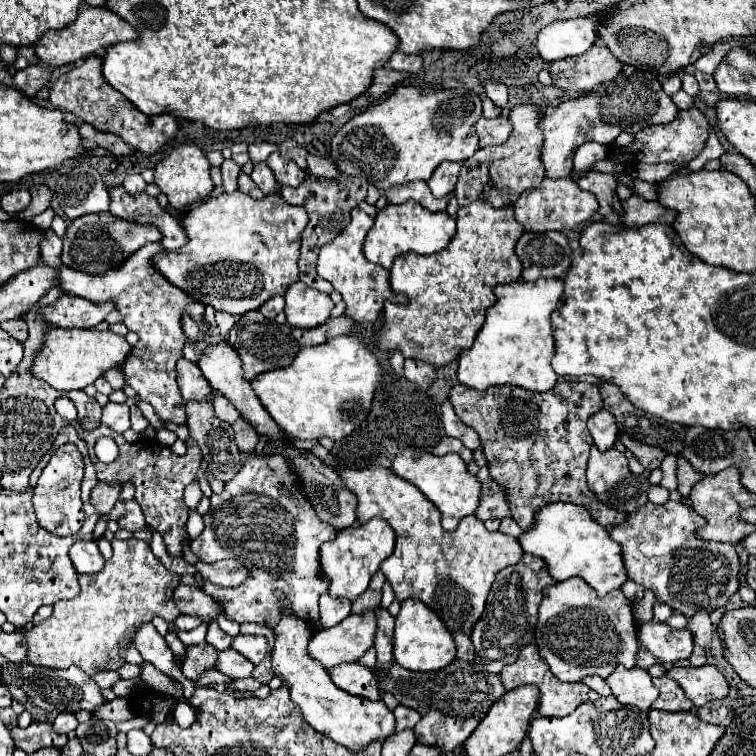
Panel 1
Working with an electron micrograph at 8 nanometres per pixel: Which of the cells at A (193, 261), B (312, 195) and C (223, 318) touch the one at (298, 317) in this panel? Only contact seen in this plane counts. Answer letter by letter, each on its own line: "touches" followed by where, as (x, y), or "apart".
A: touches (289, 285)
B: touches (312, 288)
C: apart

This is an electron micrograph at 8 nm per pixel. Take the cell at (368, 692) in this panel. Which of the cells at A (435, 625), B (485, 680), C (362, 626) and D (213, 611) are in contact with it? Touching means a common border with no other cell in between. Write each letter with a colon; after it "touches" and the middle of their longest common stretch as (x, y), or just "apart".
A: apart
B: touches (376, 680)
C: touches (342, 664)
D: apart

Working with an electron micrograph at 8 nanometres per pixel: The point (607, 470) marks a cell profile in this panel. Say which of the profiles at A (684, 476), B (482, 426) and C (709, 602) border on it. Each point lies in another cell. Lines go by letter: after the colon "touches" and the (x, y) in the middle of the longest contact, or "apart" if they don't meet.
A: apart
B: touches (592, 490)
C: touches (638, 507)

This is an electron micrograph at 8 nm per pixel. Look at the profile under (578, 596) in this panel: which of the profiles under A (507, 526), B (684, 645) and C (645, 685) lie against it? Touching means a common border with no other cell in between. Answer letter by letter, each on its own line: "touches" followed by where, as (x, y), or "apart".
A: apart
B: touches (636, 635)
C: touches (623, 666)

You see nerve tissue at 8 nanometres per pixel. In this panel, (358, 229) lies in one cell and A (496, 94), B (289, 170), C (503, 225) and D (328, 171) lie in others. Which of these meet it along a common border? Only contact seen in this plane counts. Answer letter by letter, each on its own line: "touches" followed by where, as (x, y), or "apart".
A: apart
B: apart
C: touches (394, 293)
D: apart

